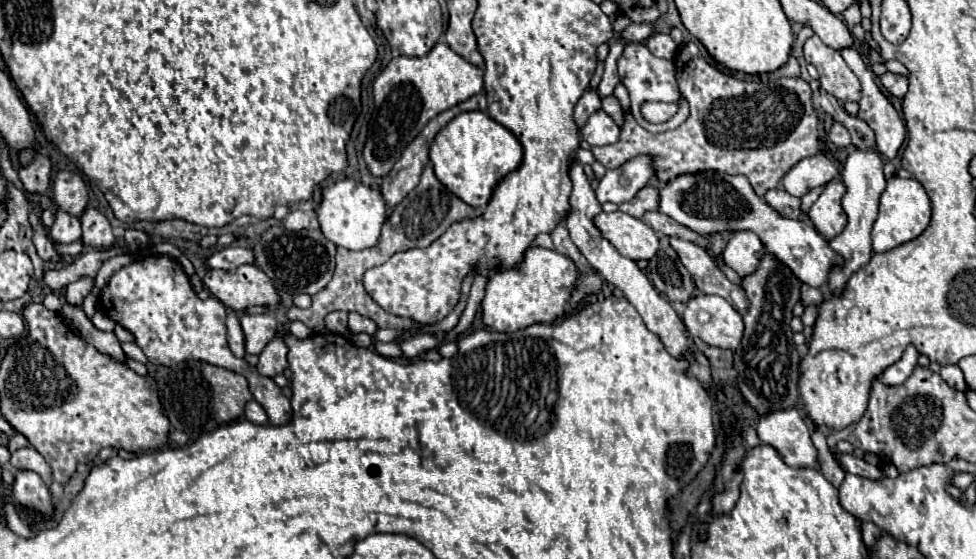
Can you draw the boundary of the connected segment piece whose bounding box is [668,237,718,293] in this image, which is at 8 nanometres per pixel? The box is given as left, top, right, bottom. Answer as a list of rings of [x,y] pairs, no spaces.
[[[668,237],[668,241],[670,241],[672,249],[678,253],[682,265],[692,275],[696,287],[702,293],[714,293],[714,289],[712,289],[712,277],[714,277],[714,271],[718,271],[718,269],[712,263],[710,255],[702,247],[694,245],[690,241],[682,241],[678,237]]]

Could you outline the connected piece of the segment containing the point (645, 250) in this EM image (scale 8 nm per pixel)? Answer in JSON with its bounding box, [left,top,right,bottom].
[594,213,658,261]

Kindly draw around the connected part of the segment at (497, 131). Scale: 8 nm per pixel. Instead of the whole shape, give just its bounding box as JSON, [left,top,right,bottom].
[430,111,524,207]

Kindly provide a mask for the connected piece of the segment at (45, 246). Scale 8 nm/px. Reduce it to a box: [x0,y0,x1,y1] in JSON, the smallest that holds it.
[30,213,60,263]

